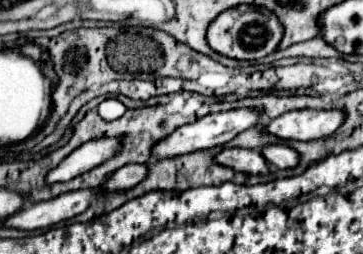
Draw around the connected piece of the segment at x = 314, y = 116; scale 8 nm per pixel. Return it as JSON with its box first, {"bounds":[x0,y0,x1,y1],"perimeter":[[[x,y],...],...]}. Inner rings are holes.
{"bounds":[267,110,343,140],"perimeter":[[[293,110],[271,120],[267,132],[285,140],[317,140],[331,136],[341,122],[343,110]]]}

